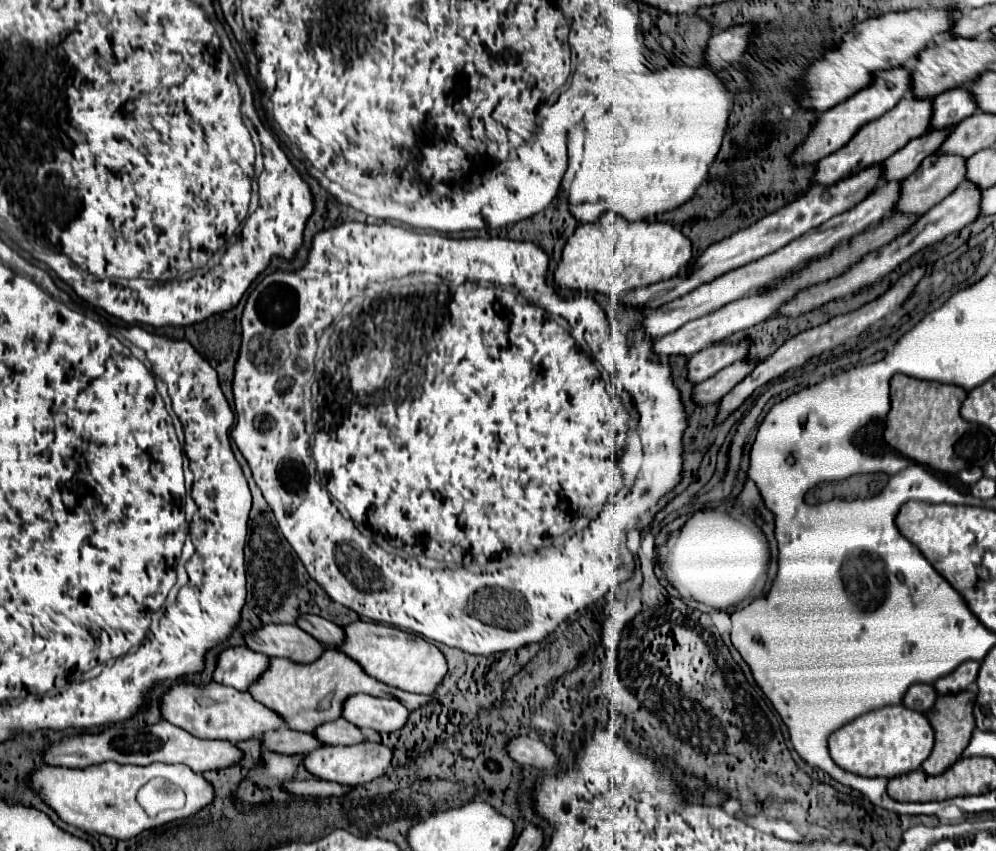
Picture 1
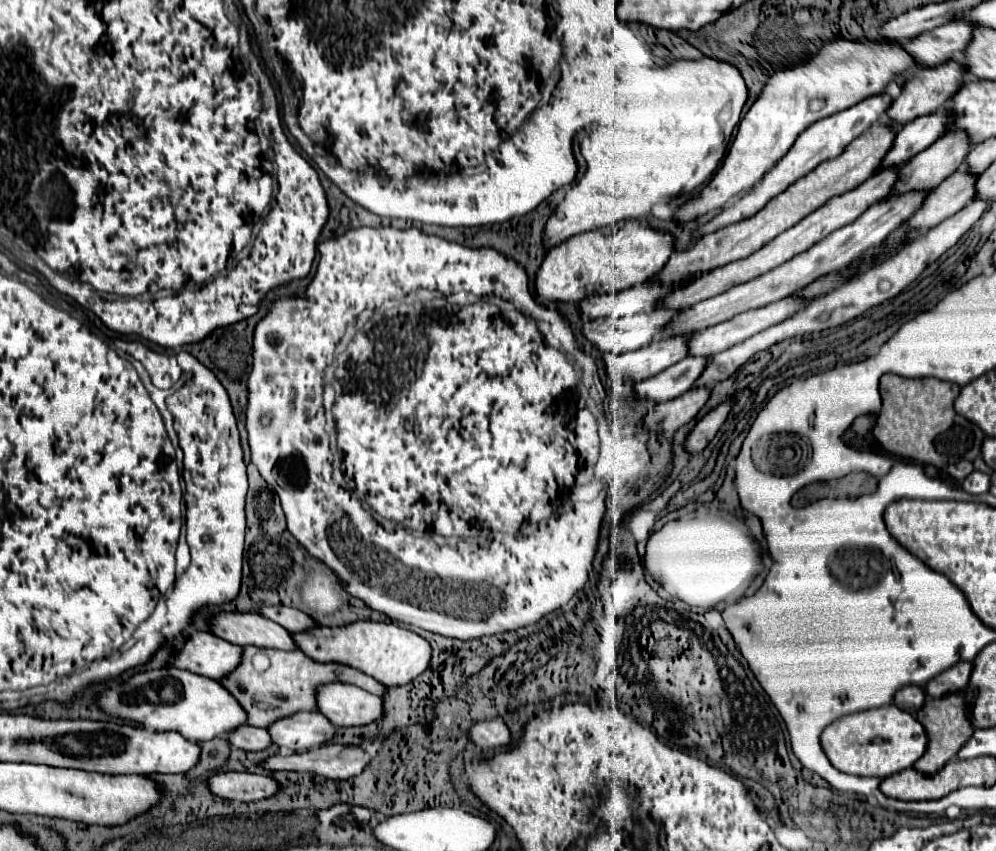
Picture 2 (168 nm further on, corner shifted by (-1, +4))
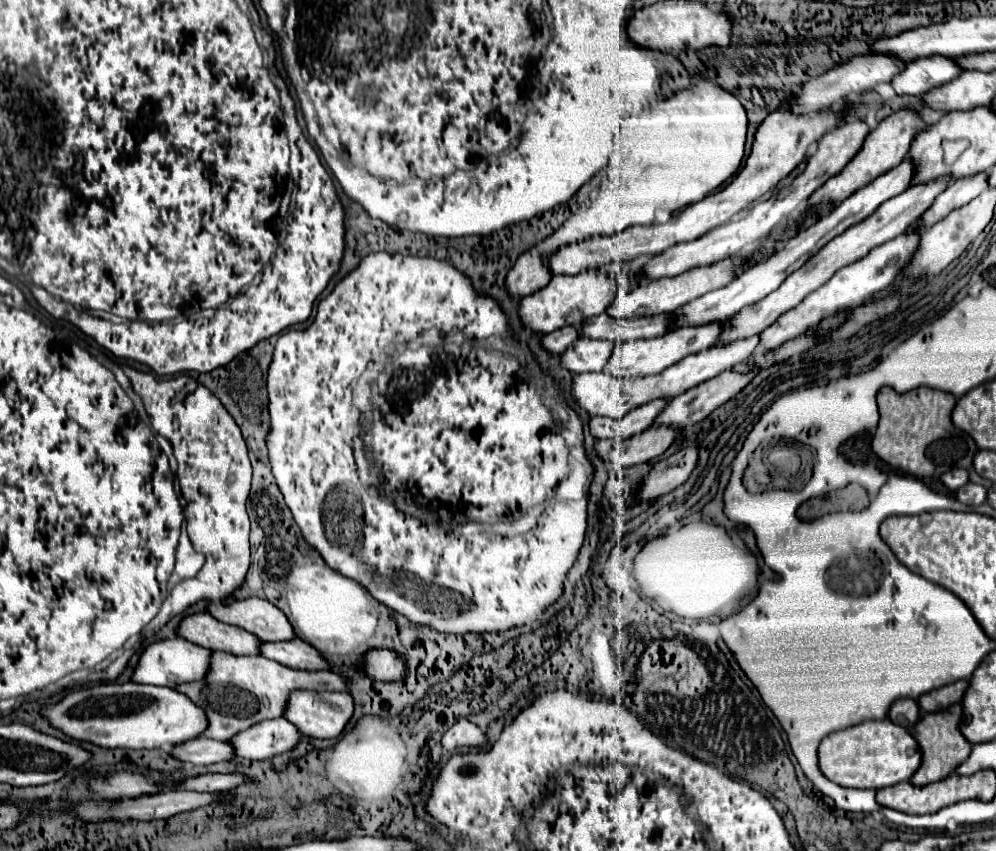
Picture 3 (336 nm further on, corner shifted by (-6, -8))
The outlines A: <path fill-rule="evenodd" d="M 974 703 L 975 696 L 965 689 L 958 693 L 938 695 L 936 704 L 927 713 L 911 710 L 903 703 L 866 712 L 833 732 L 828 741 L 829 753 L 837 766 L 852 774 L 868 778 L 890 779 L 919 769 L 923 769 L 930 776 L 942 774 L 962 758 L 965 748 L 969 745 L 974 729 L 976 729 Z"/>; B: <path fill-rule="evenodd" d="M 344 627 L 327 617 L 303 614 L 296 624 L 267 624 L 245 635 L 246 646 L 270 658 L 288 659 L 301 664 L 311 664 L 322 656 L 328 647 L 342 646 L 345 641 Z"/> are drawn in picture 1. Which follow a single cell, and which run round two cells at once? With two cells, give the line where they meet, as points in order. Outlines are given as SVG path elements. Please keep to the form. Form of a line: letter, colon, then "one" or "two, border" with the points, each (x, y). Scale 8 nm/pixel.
A: two, border (926, 713), (926, 718), (934, 735), (932, 749), (921, 764), (921, 768)
B: two, border (295, 624), (311, 635), (327, 647)

